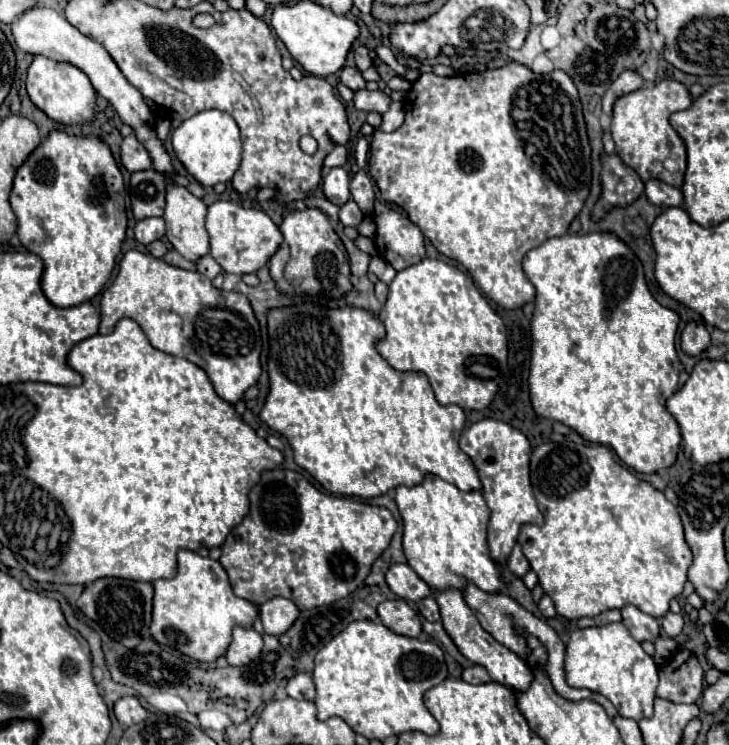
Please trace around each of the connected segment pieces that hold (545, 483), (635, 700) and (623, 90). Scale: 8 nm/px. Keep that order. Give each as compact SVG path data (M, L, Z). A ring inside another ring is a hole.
M564 441L564 443L544 443L538 445L532 451L532 463L530 463L530 477L532 477L532 487L534 487L534 497L538 501L538 507L544 515L544 525L522 525L520 527L520 535L518 535L518 543L522 545L522 551L526 555L526 559L530 561L530 567L536 571L538 581L544 589L544 593L554 601L556 605L556 613L566 617L566 619L580 619L580 617L596 617L606 609L622 609L624 605L634 605L640 611L652 615L652 617L664 617L668 613L668 605L674 597L678 597L688 581L686 573L688 567L692 565L692 551L686 545L684 539L684 529L682 529L682 521L678 515L678 509L674 503L670 503L662 491L654 489L648 481L638 479L630 469L626 469L624 465L620 465L616 461L614 455L610 455L610 449L606 445L576 445L572 441Z
M608 623L602 627L576 629L570 635L566 645L566 683L608 697L618 709L618 715L640 721L652 717L658 667L622 623Z
M624 71L624 73L608 87L608 91L606 91L604 99L602 99L602 111L604 111L606 115L612 115L614 101L616 101L618 97L622 97L622 95L628 95L628 93L632 93L632 91L638 91L642 85L644 85L644 81L642 81L642 77L640 77L638 73L634 73L634 71Z

